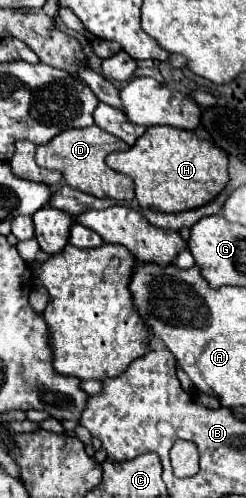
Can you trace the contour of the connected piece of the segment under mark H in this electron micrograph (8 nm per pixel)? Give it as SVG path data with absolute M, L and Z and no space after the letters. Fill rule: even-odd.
M149 126L147 132L125 152L107 156L107 164L135 182L135 198L141 208L157 212L185 212L211 202L229 182L229 156L197 138L191 130L173 126Z

